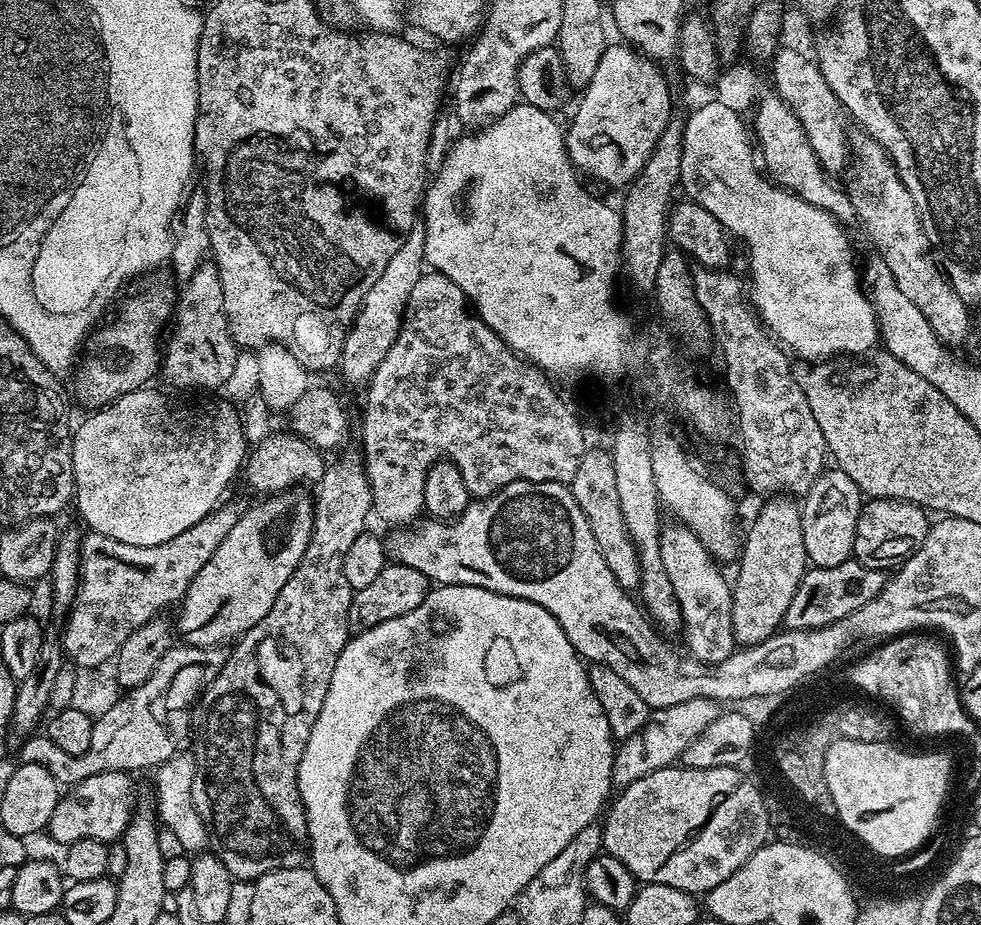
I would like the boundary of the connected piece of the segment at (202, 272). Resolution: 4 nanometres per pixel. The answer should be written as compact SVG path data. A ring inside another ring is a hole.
M201 263L191 279L179 289L178 307L171 328L172 337L162 348L162 377L165 382L176 388L223 389L234 371L238 349L228 329L222 282L215 263Z

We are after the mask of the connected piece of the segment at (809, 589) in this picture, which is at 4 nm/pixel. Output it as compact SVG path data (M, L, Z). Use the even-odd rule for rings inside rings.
M855 559L847 560L839 566L811 567L807 569L785 612L783 625L790 630L825 628L874 600L885 584L887 575L881 569L865 569Z

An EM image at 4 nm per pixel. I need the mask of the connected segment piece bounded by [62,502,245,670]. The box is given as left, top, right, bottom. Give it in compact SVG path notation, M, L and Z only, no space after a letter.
M221 503L210 514L206 514L202 522L194 522L190 530L178 534L178 538L170 538L170 542L162 542L162 546L126 546L126 542L114 542L114 538L106 538L102 534L89 531L88 537L80 540L80 585L76 591L76 601L72 603L63 621L65 624L62 624L65 657L80 670L96 667L108 659L115 659L119 648L134 630L159 617L164 612L163 608L183 601L184 592L190 582L198 574L198 570L202 570L202 566L210 562L214 550L222 546L222 538L226 538L226 534L234 530L244 509L243 503Z

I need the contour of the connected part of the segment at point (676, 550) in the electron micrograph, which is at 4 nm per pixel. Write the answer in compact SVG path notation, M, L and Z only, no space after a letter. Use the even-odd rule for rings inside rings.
M679 522L665 523L661 530L662 561L666 575L674 588L674 595L681 607L684 619L682 638L688 643L691 659L701 660L704 664L720 664L727 656L737 651L738 645L731 622L732 589L733 585L716 569L718 566L714 557L703 547L700 540L690 529Z

